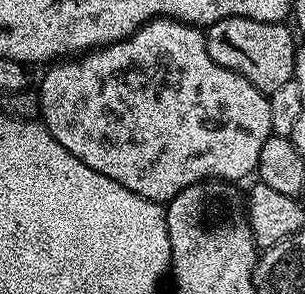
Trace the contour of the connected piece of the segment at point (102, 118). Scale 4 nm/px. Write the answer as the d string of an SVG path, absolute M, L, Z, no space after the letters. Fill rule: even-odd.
M160 17L156 23L143 25L139 32L127 37L124 41L112 43L109 47L93 50L92 55L78 55L69 63L58 63L53 66L54 73L46 77L46 82L36 89L40 106L40 117L46 129L80 163L116 179L116 183L126 185L128 191L140 193L144 199L168 203L184 187L195 185L207 179L238 179L255 172L260 159L260 147L270 138L270 98L255 89L254 84L244 79L244 75L230 73L228 67L215 65L214 60L206 55L206 35L199 26L176 23L170 17Z

